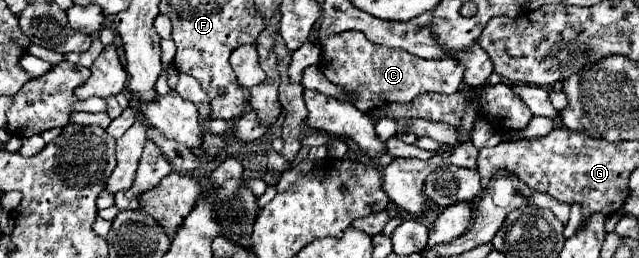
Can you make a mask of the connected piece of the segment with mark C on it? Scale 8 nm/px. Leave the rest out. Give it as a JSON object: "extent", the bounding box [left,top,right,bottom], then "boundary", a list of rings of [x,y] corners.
{"extent":[320,31,464,113],"boundary":[[[344,31],[332,37],[322,39],[322,59],[320,71],[328,81],[346,87],[346,91],[354,91],[358,95],[358,103],[354,103],[360,111],[368,113],[374,107],[382,107],[386,103],[410,103],[420,93],[456,93],[464,81],[464,67],[458,59],[420,59],[402,49],[390,49],[368,41],[360,31]]]}

